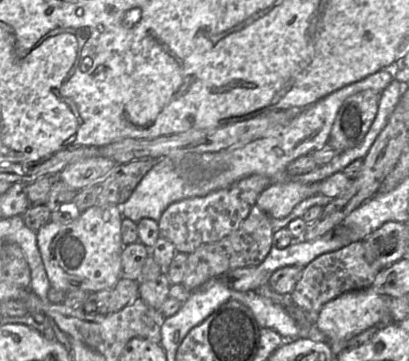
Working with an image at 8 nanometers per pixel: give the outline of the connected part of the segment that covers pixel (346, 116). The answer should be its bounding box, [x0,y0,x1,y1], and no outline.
[329,90,380,151]

